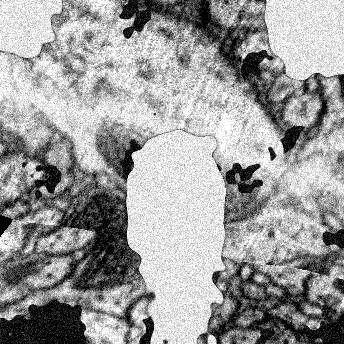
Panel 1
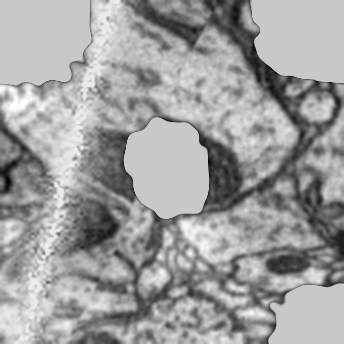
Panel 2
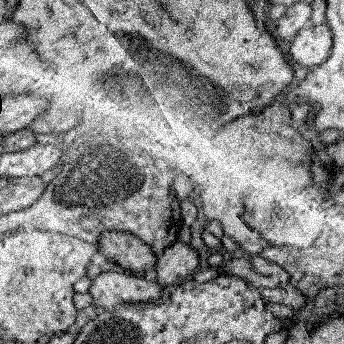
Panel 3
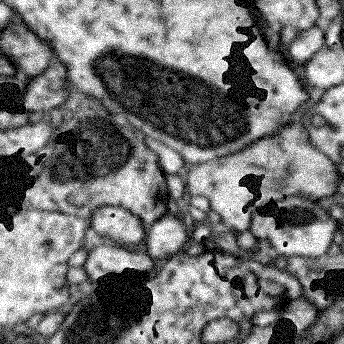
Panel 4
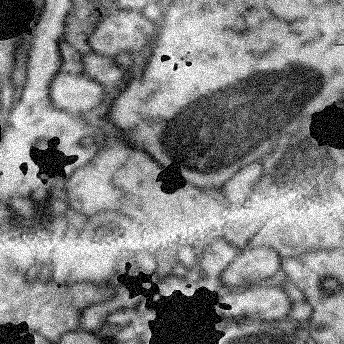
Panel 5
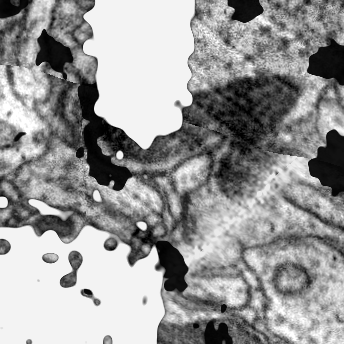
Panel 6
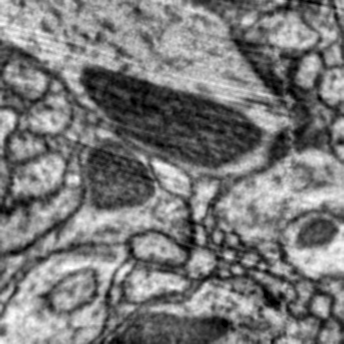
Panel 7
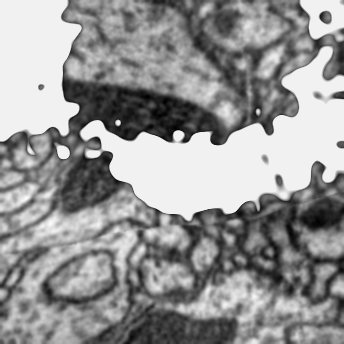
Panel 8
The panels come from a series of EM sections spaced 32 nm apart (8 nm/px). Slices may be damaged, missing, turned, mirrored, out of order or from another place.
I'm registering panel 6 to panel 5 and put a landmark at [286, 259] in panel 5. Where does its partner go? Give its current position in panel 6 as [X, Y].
[250, 251]

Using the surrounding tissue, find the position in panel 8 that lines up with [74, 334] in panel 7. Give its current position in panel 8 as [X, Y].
[92, 318]

